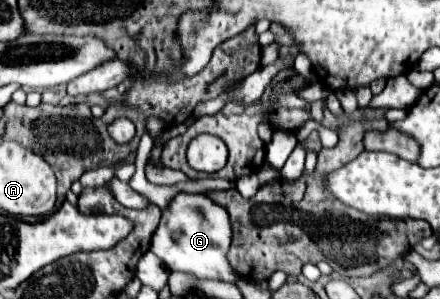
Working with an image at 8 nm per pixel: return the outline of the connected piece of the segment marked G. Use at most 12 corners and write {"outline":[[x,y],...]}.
{"outline":[[179,192],[151,252],[171,272],[237,282],[233,228],[205,194]]}

